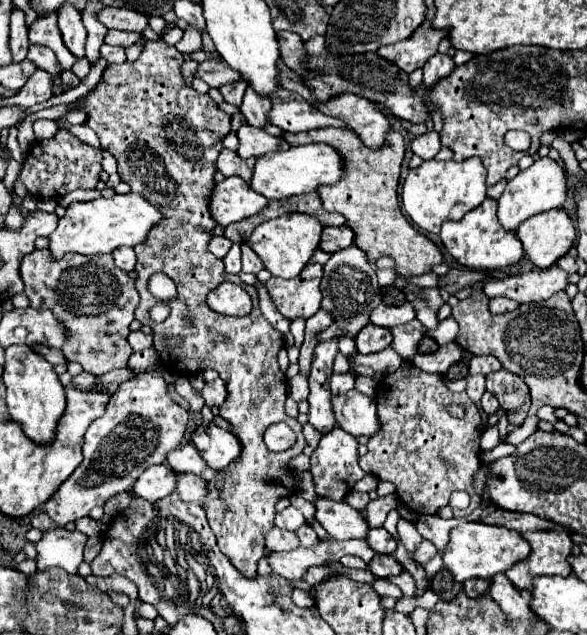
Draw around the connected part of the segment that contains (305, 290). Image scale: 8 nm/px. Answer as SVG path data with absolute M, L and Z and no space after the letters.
M309 262L297 278L283 280L271 276L265 282L265 288L269 290L269 296L285 318L309 318L321 308L321 276L323 266Z

